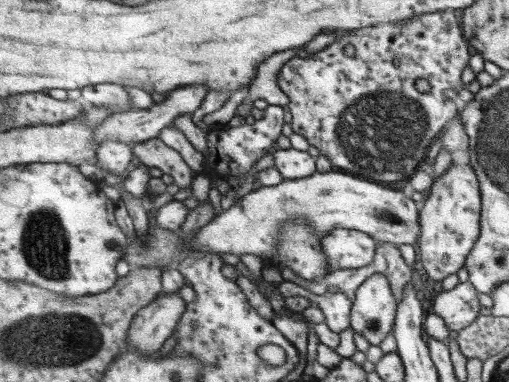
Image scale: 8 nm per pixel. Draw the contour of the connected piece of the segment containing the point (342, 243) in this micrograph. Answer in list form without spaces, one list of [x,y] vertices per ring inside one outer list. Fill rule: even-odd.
[[[341,228],[322,238],[331,272],[365,268],[374,263],[379,241],[366,232]]]

